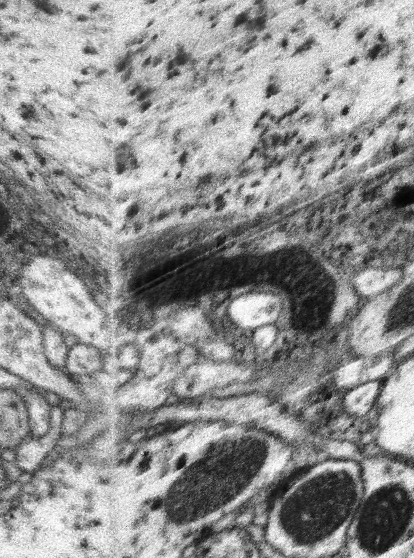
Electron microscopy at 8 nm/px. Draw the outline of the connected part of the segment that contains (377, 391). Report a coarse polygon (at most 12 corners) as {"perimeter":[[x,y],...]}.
{"perimeter":[[384,380],[353,388],[344,396],[348,417],[363,417],[375,408]]}

